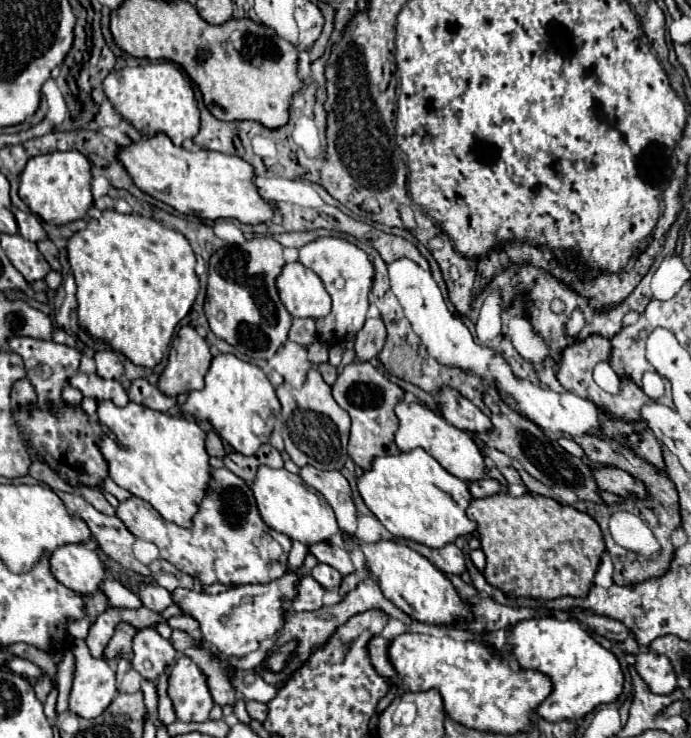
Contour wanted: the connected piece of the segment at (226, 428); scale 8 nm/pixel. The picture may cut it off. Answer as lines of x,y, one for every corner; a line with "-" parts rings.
217,355
205,375
205,389
191,391
183,405
169,410
171,415
191,415
197,421
207,421
213,431
241,455
255,455
269,441
281,403
275,387
269,383
261,367
241,361
235,355

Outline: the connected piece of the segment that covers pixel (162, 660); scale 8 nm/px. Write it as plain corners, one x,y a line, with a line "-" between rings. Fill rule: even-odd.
153,627
139,629
133,637
131,649
133,649
131,659
133,669
149,681
155,681
177,657
177,651
173,649
171,641
163,639

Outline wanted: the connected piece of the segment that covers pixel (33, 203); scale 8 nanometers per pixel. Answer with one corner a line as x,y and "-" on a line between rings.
55,151
29,159
21,173
19,197
45,223
65,225
77,219
85,219
87,209
93,205
89,159
79,151

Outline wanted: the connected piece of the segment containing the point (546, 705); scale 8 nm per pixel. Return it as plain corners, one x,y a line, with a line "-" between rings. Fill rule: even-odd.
555,617
529,619
507,631
509,643
515,645
513,657
523,669
535,669
551,677
553,693
537,707
537,715
555,721
579,721
597,705
615,703
623,691
623,671
615,653
597,643
577,619
559,621

